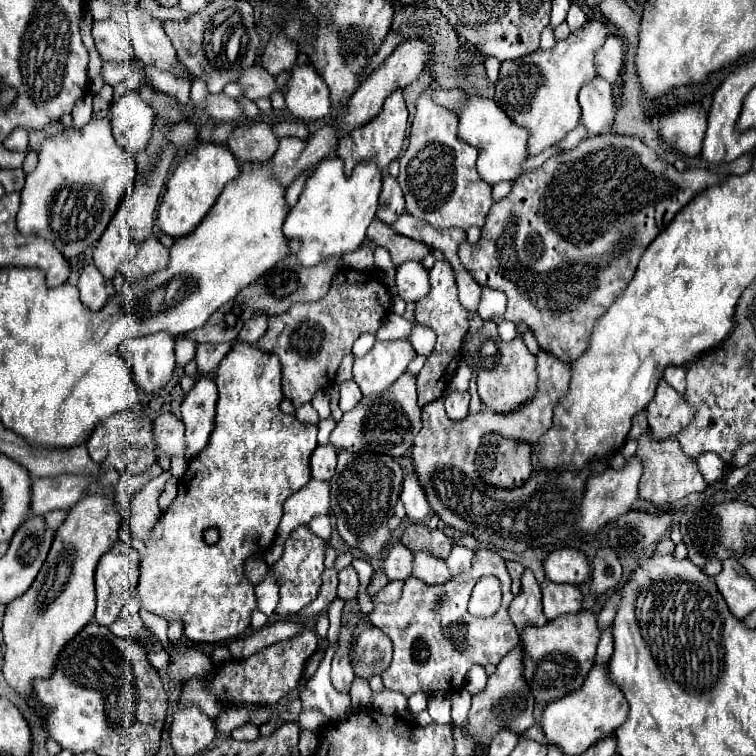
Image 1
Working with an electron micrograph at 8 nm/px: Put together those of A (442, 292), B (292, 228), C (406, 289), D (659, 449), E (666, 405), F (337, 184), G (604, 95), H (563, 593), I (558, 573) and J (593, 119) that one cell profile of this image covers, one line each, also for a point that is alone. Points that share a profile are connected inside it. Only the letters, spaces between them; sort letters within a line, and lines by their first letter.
A
B F
C
D
E
G J
H
I

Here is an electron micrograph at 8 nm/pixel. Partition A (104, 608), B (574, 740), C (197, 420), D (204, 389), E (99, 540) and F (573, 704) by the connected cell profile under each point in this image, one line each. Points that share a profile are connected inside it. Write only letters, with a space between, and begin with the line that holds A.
A
B F
C D
E

